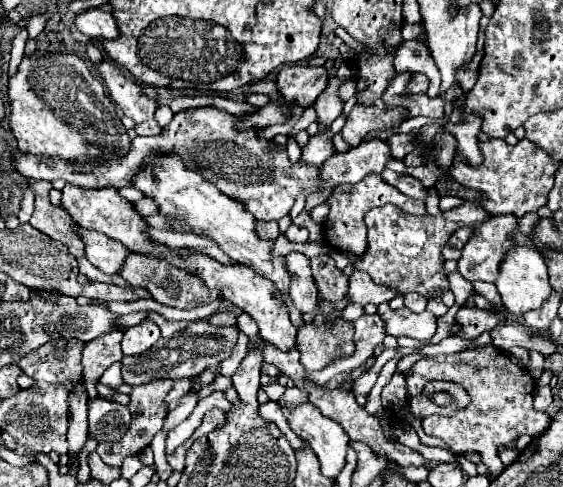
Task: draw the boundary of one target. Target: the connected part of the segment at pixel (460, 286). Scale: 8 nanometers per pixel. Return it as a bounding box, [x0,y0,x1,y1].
[448,272,472,306]

